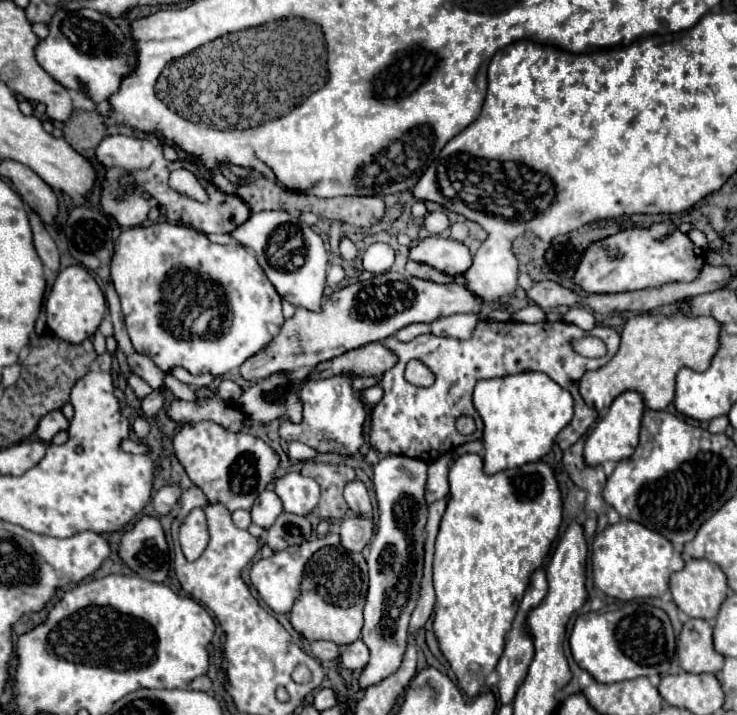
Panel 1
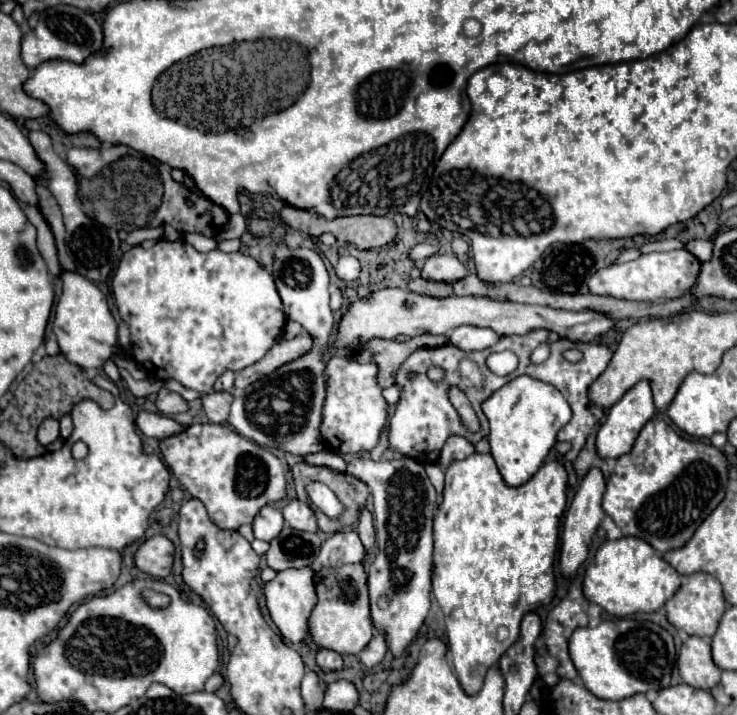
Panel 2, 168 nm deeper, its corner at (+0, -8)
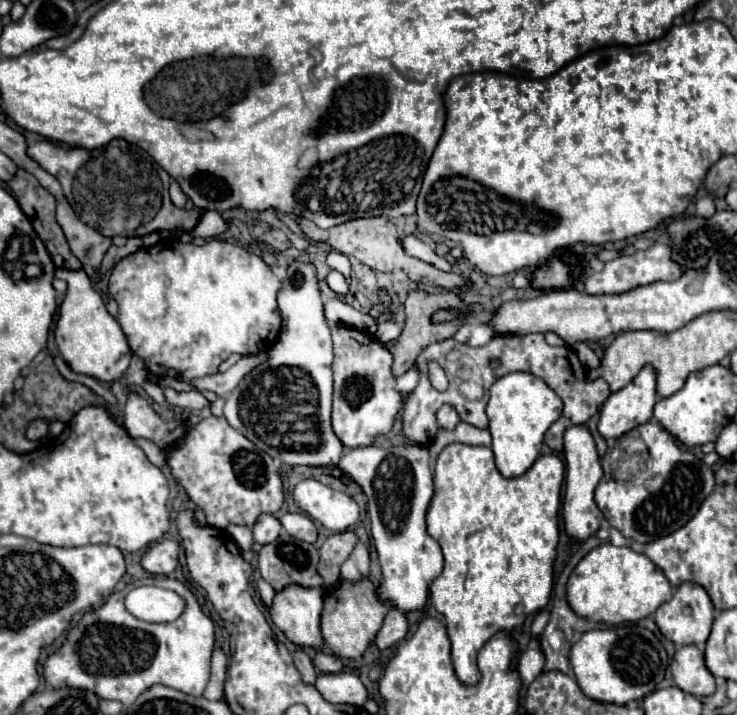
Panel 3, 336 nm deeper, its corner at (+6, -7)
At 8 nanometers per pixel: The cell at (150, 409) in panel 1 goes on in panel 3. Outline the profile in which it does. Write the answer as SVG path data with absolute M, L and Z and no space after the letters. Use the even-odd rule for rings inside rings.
M164 389L164 397L168 405L180 405L182 409L188 411L196 411L208 405L208 399L204 395L200 395L198 391L190 391L190 393L176 393L174 389Z

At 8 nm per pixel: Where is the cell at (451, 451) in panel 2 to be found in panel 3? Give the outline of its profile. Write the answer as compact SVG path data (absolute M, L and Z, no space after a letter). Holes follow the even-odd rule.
M444 405L444 407L440 407L438 413L436 413L436 421L438 421L438 427L440 427L440 429L454 431L456 425L460 423L460 417L458 417L458 413L454 411L454 407Z

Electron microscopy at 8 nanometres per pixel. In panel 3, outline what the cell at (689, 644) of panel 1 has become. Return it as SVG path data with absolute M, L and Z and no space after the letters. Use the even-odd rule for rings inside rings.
M696 645L678 647L670 663L670 669L676 685L690 695L704 697L712 695L716 689L714 675L708 671L704 663L704 653Z

